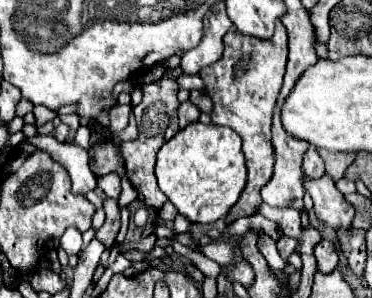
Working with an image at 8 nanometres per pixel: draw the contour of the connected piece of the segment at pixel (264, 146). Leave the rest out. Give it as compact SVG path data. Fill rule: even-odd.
M279 22L275 26L275 34L269 40L249 38L239 32L229 32L223 40L225 52L223 56L203 68L199 74L205 82L207 94L213 98L211 118L219 126L227 126L235 130L243 140L243 154L247 160L247 184L241 192L241 198L227 214L227 222L239 216L251 216L257 212L261 204L259 190L269 182L273 174L273 146L271 146L271 120L277 96L281 92L285 64L287 64L287 30Z

